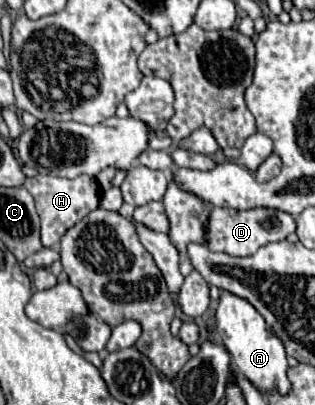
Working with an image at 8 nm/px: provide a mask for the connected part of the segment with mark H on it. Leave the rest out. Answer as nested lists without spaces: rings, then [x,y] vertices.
[[[37,175],[37,177],[27,179],[23,185],[35,199],[37,213],[41,217],[41,243],[43,243],[43,247],[49,247],[49,249],[57,249],[65,231],[71,229],[77,221],[81,221],[87,213],[91,213],[93,209],[99,207],[101,187],[95,179],[91,179],[87,175],[79,175],[75,179]]]

